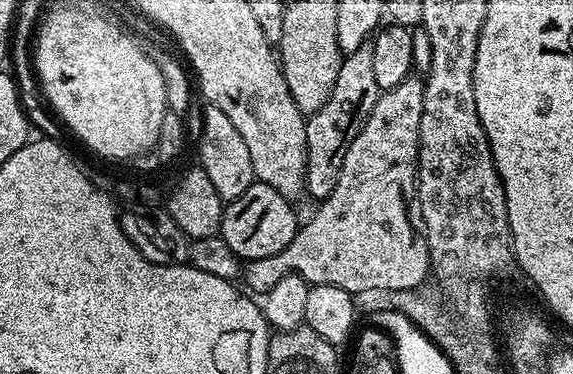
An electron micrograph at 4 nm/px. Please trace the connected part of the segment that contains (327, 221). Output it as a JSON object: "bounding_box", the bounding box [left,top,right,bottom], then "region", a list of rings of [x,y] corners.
{"bounding_box":[242,75,431,295],"region":[[[412,75],[401,79],[397,87],[380,92],[369,119],[365,119],[365,127],[361,127],[349,151],[345,151],[345,163],[341,167],[337,187],[333,187],[333,191],[320,204],[323,206],[308,221],[300,224],[293,243],[289,243],[285,251],[265,255],[265,259],[253,259],[242,266],[242,280],[247,280],[246,288],[252,294],[266,294],[279,279],[291,273],[299,275],[309,286],[341,287],[352,295],[371,293],[374,289],[418,289],[426,282],[423,280],[429,277],[431,256],[427,253],[426,244],[420,238],[419,241],[415,238],[417,225],[411,222],[411,213],[407,210],[407,201],[414,202],[417,197],[424,84],[422,76]]]}

